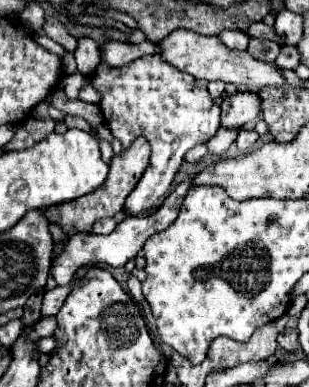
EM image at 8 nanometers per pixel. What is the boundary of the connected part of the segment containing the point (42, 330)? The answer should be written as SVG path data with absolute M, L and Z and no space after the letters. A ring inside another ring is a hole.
M46 317L36 323L36 331L32 331L32 339L42 339L52 335L56 329L56 317Z

